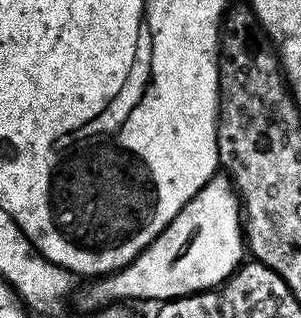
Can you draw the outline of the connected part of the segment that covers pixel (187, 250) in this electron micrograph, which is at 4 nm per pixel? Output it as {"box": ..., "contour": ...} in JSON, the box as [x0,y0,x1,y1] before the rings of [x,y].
{"box":[104,173,247,301],"contour":[[[218,173],[207,181],[207,185],[203,185],[203,189],[199,189],[199,193],[195,193],[195,197],[191,197],[191,201],[187,201],[187,205],[183,205],[181,212],[153,238],[149,247],[146,247],[140,255],[136,255],[127,266],[122,267],[119,271],[114,271],[112,275],[104,280],[104,283],[106,289],[109,290],[110,297],[113,298],[110,300],[113,301],[117,301],[120,295],[146,295],[149,299],[157,299],[156,301],[179,299],[182,295],[195,295],[199,291],[208,291],[222,286],[225,280],[241,266],[246,255],[247,244],[243,234],[243,212],[237,198],[237,192],[233,190],[233,185],[229,182],[228,178],[224,174]]]}

